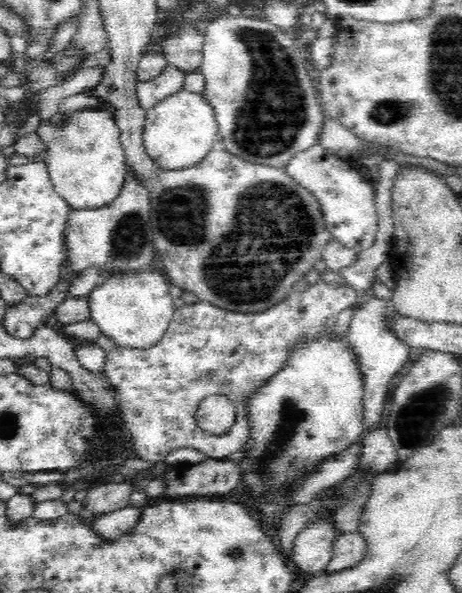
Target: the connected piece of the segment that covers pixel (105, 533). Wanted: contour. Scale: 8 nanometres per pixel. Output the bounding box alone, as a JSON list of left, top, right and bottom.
[93,504,145,540]

